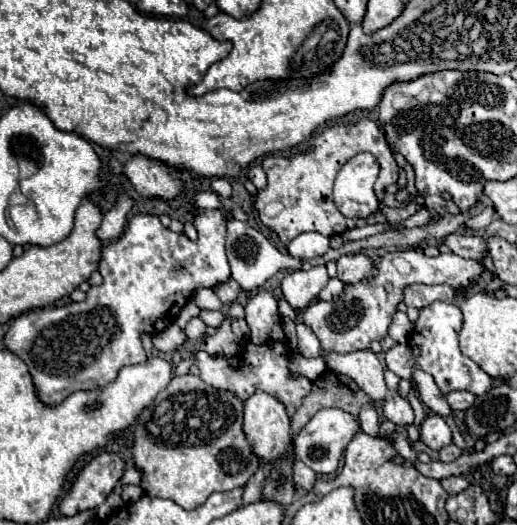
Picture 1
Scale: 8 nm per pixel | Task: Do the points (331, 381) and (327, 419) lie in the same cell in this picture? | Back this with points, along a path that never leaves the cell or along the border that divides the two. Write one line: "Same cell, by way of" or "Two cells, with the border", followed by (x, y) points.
Two cells, with the border (292, 438), (296, 437), (304, 429), (304, 426), (314, 417), (316, 412), (323, 409), (342, 409), (345, 413), (351, 414), (356, 420), (359, 420)

